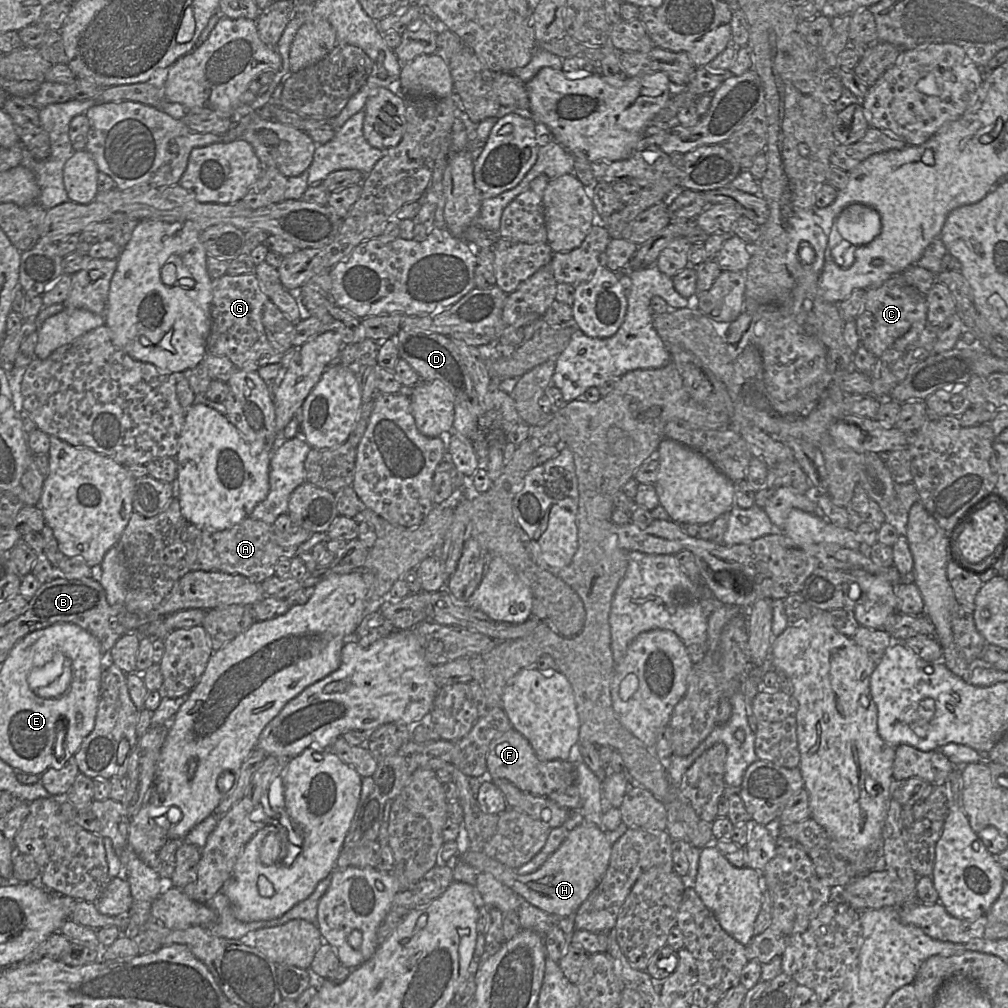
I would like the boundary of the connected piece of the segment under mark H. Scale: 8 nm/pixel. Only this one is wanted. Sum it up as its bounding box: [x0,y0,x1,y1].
[459,822,613,917]

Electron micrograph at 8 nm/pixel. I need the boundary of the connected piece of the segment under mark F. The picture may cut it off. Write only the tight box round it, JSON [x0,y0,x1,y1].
[487,728,575,797]

